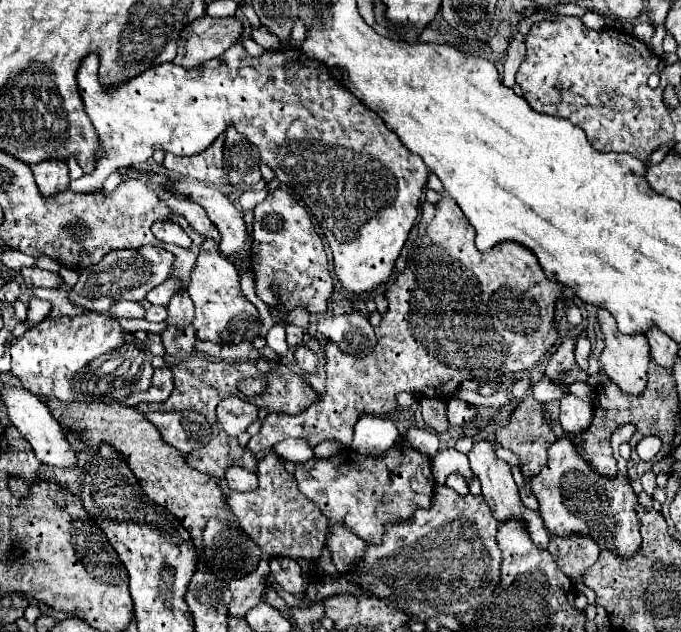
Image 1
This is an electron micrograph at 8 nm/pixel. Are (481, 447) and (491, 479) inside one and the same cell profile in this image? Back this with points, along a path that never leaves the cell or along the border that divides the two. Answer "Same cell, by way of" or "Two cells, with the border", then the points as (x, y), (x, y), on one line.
Same cell, by way of (493, 469)

